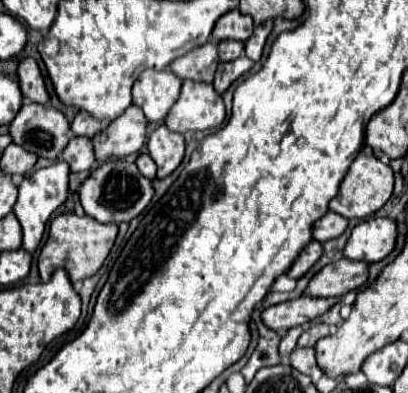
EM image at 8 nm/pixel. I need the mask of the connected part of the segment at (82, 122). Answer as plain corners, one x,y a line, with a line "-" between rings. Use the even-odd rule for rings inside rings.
79,111
77,117
75,117
73,123
71,123
71,131
73,131
73,135
93,137
93,135
97,135
99,131
103,131
107,125
109,125
107,119
105,119
105,121
97,121
97,119
93,119
91,115
87,115
85,111

